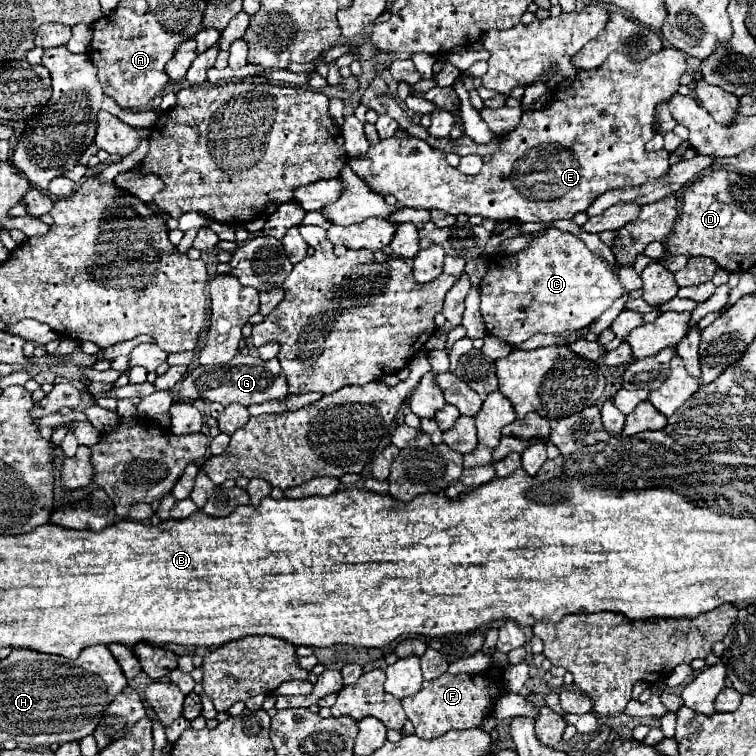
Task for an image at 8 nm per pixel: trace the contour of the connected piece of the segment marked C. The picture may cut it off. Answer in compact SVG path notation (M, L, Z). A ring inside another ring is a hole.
M549 228L521 252L493 256L481 280L481 316L489 334L517 346L533 334L561 334L595 322L617 298L639 290L641 276L623 264L607 264L577 236Z

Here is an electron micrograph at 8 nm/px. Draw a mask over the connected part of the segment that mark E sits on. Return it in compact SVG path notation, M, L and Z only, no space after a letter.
M663 48L663 50L659 50L659 52L651 54L651 56L647 56L645 60L631 60L631 58L623 56L621 52L611 54L599 68L587 70L587 72L579 72L579 74L577 74L577 80L573 80L573 84L571 84L569 88L565 88L565 90L555 90L553 96L551 96L551 100L549 100L551 104L547 104L543 110L523 112L519 126L517 126L513 132L501 136L499 150L493 154L493 158L491 158L487 164L483 164L481 172L475 174L475 176L461 174L457 168L453 168L453 166L447 164L445 154L443 154L441 150L433 150L425 140L419 140L419 138L413 138L413 136L401 136L401 138L393 136L393 138L381 140L379 144L369 146L367 156L359 156L359 158L355 158L355 162L353 162L353 158L351 158L349 164L351 164L353 172L355 172L361 180L367 182L367 186L371 188L371 192L379 192L379 196L389 196L389 194L391 194L391 196L397 198L397 202L399 202L401 206L425 208L425 210L443 210L443 212L449 212L449 214L453 214L453 216L459 216L459 214L467 214L467 216L481 214L483 218L493 218L493 220L499 220L499 222L503 222L503 220L513 220L513 218L515 218L517 222L571 220L575 214L585 212L585 210L593 204L593 200L595 200L597 196L601 196L603 192L607 192L607 190L621 188L621 186L625 186L625 184L643 184L643 182L647 182L647 180L651 180L651 178L659 178L659 176L667 174L667 170L669 170L669 152L667 152L667 150L647 152L647 150L645 150L645 144L647 144L647 140L651 140L651 138L655 136L655 128L653 128L653 122L655 122L653 110L655 110L655 106L657 106L659 102L667 100L669 96L673 96L673 94L677 92L677 88L679 88L679 78L685 74L685 70L687 70L687 62L685 62L683 52L673 50L673 48Z

